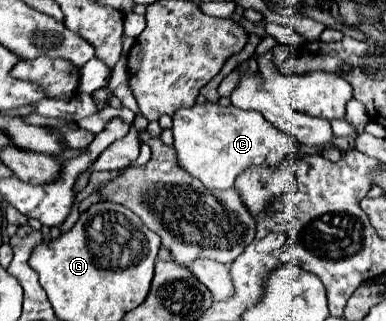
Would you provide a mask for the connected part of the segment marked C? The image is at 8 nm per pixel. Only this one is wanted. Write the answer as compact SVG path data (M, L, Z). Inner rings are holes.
M218 102L194 104L172 116L172 134L178 166L198 178L208 190L228 190L234 180L248 168L278 168L296 150L296 140L276 130L260 112L246 112L236 106L220 106Z

